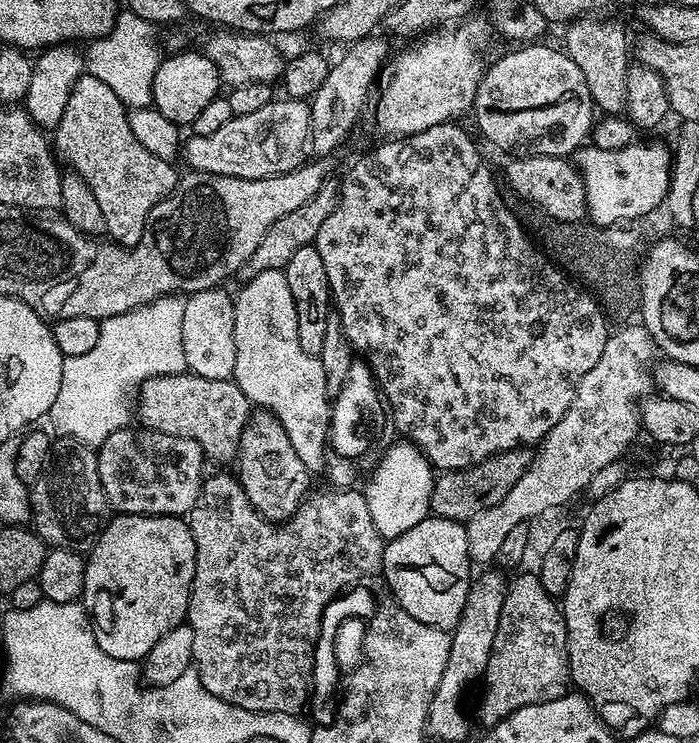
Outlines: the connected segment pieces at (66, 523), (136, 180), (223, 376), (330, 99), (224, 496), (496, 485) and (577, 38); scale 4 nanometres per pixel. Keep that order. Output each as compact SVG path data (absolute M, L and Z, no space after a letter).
M60 438L53 443L52 457L42 474L30 486L31 527L45 545L87 553L98 542L110 519L108 499L102 490L96 452L88 445Z
M85 74L72 88L66 102L66 110L60 119L60 125L54 129L54 152L57 157L73 172L86 180L86 186L94 190L102 214L106 214L107 235L115 243L131 246L142 238L144 228L148 225L148 215L158 202L162 202L176 188L178 172L172 169L169 161L156 157L146 150L142 143L134 138L128 121L129 109L118 98L105 82L92 75Z
M217 286L191 293L182 310L182 350L186 350L187 371L211 380L231 380L234 374L234 296Z
M380 34L355 40L341 52L344 53L341 54L340 61L337 64L335 61L329 67L326 82L322 82L322 86L318 86L318 90L310 97L310 148L313 153L316 151L315 155L320 158L327 157L327 152L334 151L343 142L348 131L355 126L356 119L368 100L368 87L375 82L376 75L378 80L389 59L388 44Z
M220 472L217 476L209 475L205 479L203 486L200 487L200 496L186 517L187 526L192 532L196 547L194 582L190 590L190 602L186 617L190 630L194 630L192 662L200 676L202 686L206 686L206 690L210 690L210 694L214 694L234 706L242 706L242 710L281 712L291 716L303 713L308 694L312 690L312 677L316 670L314 646L322 626L322 610L342 592L359 585L356 584L359 580L364 580L367 576L374 575L375 572L377 575L381 571L386 541L378 534L378 530L374 526L374 518L370 518L370 506L366 502L363 491L356 490L354 492L355 490L349 490L347 487L328 486L326 488L325 492L313 491L297 512L281 526L279 523L263 520L256 513L255 506L250 502L250 498L246 498L246 490L235 475L227 476L226 473Z
M515 448L509 452L499 452L496 456L486 458L469 468L459 468L456 472L440 472L432 482L432 496L430 497L430 512L433 516L441 516L447 520L467 522L482 514L482 510L490 510L510 494L512 487L522 478L530 463L530 456L524 448Z
M577 18L567 25L563 47L568 56L582 70L586 86L590 86L593 105L604 114L624 112L626 102L626 74L628 57L628 36L616 24L607 24L604 18Z

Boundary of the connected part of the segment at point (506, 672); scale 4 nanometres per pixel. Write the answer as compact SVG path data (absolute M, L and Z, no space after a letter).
M521 571L518 576L510 580L504 594L504 605L502 606L502 614L498 622L498 634L494 638L494 646L490 654L490 662L486 666L482 677L482 689L484 693L480 696L480 720L484 726L491 726L498 723L502 718L506 718L508 713L518 710L522 706L530 706L531 704L541 704L542 702L550 702L554 698L565 695L570 688L570 673L568 671L568 631L564 625L564 618L561 609L558 607L557 601L549 595L542 586L539 575Z

